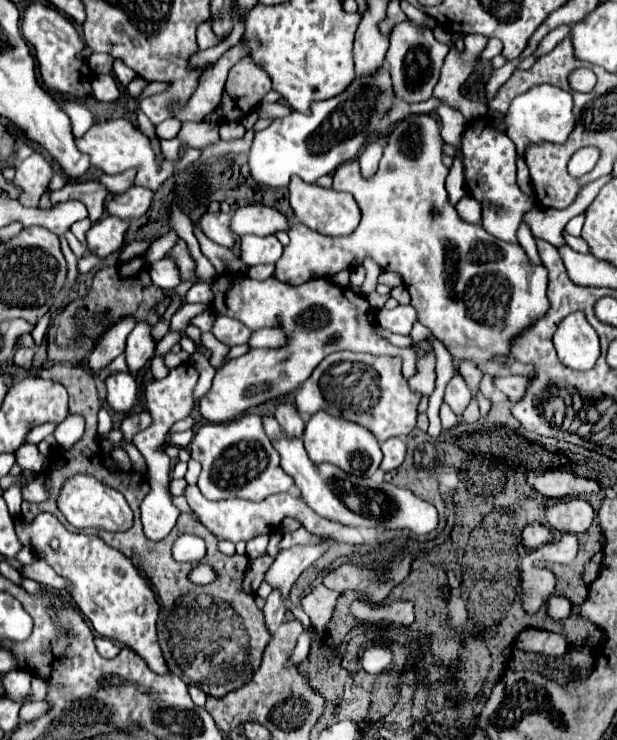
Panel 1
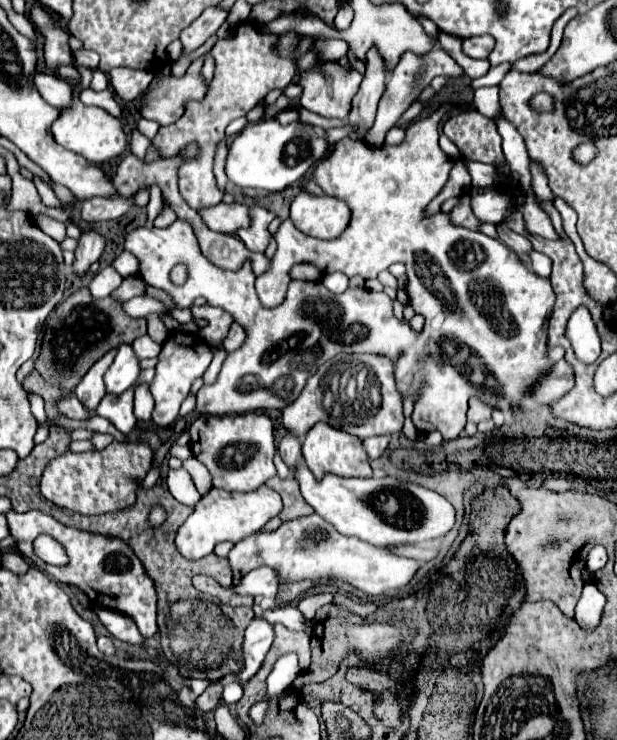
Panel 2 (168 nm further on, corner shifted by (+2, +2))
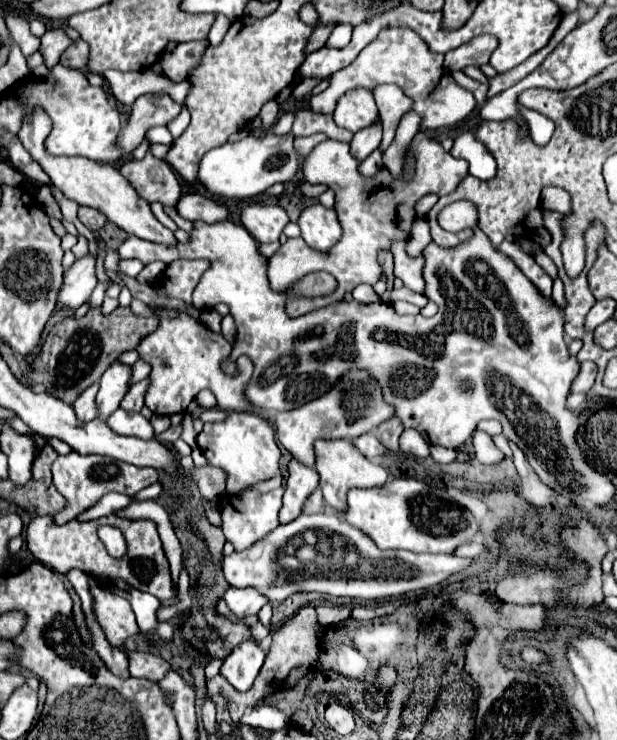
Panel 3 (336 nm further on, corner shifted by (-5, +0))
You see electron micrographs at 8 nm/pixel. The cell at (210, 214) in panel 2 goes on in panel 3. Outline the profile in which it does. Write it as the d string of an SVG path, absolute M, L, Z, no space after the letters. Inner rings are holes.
M200 192L184 194L176 206L178 214L190 222L204 220L204 222L224 222L224 218L230 216L224 204L218 204L216 200L206 198Z

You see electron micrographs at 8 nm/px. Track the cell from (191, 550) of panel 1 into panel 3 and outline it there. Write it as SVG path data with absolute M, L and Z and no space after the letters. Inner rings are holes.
M284 488L272 490L272 492L258 492L258 490L246 490L240 492L236 496L236 508L232 504L232 498L224 496L220 498L220 516L222 516L222 532L226 536L228 542L232 542L232 546L236 550L244 550L250 544L254 544L256 540L264 538L270 530L274 530L280 522L278 522L278 510L282 506L282 494Z

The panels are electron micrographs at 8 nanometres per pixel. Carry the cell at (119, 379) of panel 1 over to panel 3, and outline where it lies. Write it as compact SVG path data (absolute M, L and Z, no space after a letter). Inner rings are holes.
M118 408L116 412L112 412L108 416L106 424L116 434L122 434L122 436L136 436L142 440L150 440L154 436L150 420L146 420L140 412L126 412L126 410Z

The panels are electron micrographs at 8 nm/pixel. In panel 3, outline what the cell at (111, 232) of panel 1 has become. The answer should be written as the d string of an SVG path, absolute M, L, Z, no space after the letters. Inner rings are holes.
M86 254L84 258L78 258L72 268L64 272L64 286L58 294L58 308L80 308L84 302L88 302L96 282L96 256Z

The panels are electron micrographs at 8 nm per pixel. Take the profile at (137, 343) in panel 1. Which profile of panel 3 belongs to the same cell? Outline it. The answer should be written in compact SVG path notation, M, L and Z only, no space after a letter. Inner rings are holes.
M118 360L112 366L108 366L108 370L102 374L100 390L96 396L100 420L106 420L108 414L112 414L120 406L122 398L130 388L130 380L132 380L132 366L122 364Z

